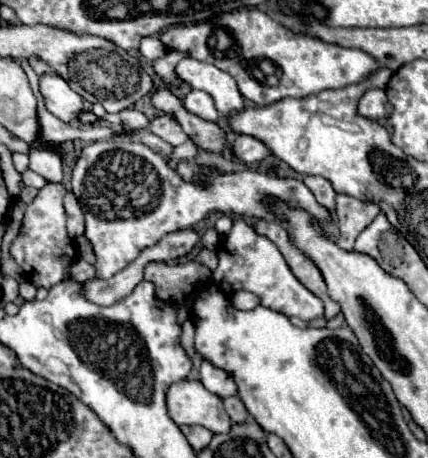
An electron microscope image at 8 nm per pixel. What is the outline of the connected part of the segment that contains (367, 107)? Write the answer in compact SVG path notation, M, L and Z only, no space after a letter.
M383 89L365 91L357 105L357 113L367 119L383 119L383 117L387 117L389 111L391 111L391 107L387 105L387 95Z

